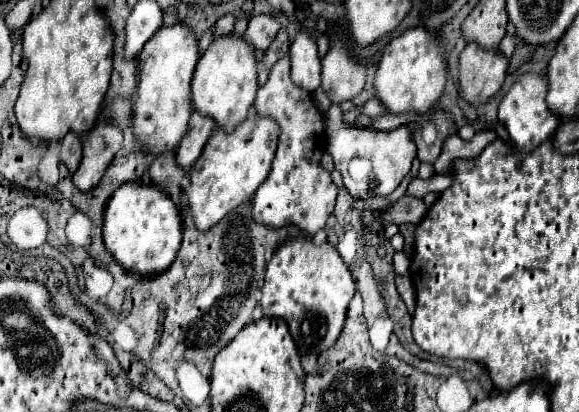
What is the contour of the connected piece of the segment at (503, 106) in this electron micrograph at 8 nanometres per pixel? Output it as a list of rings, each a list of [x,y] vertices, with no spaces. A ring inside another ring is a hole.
[[[523,74],[511,86],[511,90],[505,94],[503,102],[499,104],[499,122],[507,128],[509,136],[515,140],[517,148],[525,154],[533,152],[539,144],[549,140],[559,124],[559,118],[555,118],[555,116],[551,116],[551,112],[547,112],[545,96],[547,96],[547,80],[539,74]]]

